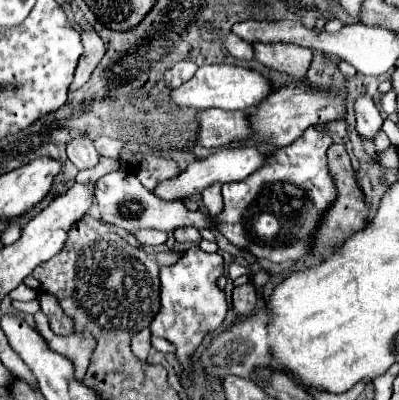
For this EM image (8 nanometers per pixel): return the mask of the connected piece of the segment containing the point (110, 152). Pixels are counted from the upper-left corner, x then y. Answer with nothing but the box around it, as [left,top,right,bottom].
[94,136,124,158]

